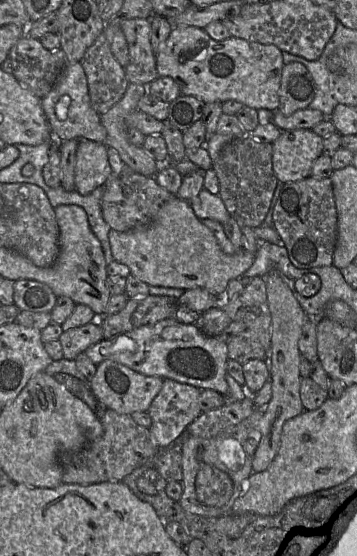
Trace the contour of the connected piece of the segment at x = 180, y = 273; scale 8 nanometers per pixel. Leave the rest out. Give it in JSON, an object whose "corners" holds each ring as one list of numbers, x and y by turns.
{"corners":[[177,195,167,200,149,223,127,231,111,229,109,243,114,260,126,265,132,275,149,286,201,288,221,298,223,298,228,283,232,279,244,276,255,258,254,253,244,249,239,249,232,255,224,253,213,232,195,215,189,202,180,199]]}

